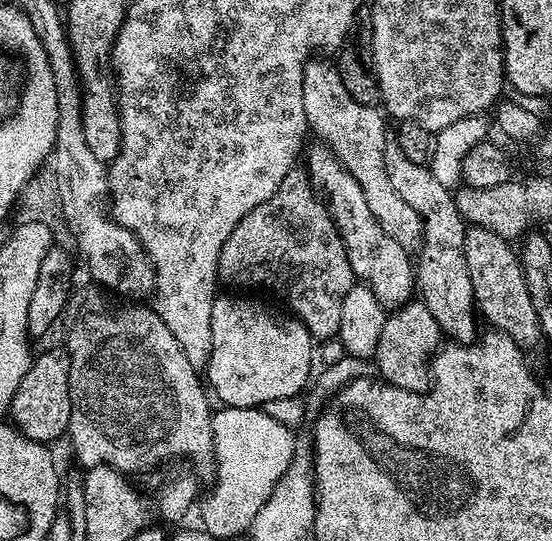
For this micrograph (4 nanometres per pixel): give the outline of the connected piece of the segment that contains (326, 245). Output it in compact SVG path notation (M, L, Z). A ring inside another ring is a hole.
M295 167L280 183L280 187L260 207L252 207L224 243L218 260L218 279L223 286L256 287L282 298L289 312L304 323L315 342L337 338L340 327L340 306L344 295L356 283L352 267L348 263L346 248L334 220L330 217L327 202L316 192L307 170Z

